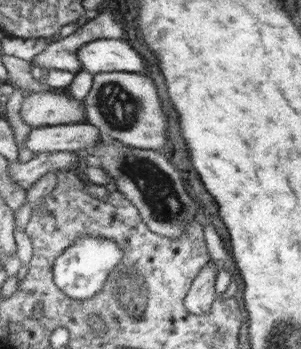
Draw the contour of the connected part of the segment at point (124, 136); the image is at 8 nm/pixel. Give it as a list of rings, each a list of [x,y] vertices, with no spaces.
[[[113,72],[94,75],[94,83],[85,100],[88,122],[107,138],[139,149],[157,150],[167,145],[169,117],[163,111],[155,81],[139,73]]]

